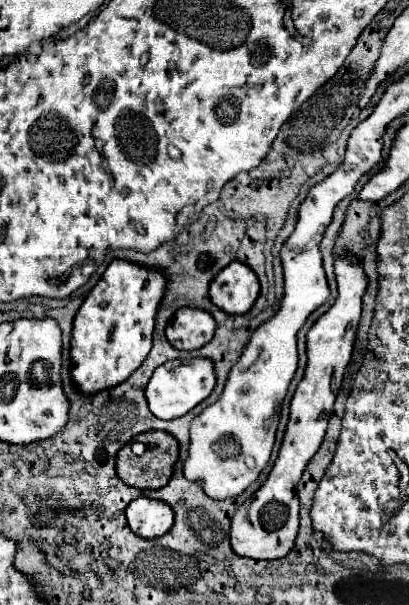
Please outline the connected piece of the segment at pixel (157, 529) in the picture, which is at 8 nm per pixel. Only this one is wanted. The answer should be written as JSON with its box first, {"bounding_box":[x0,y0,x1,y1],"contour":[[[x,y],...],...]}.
{"bounding_box":[124,496,174,538],"contour":[[[144,496],[132,500],[124,514],[130,530],[140,538],[160,538],[174,524],[174,512],[166,502]]]}

